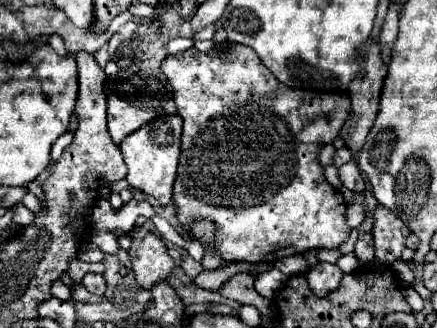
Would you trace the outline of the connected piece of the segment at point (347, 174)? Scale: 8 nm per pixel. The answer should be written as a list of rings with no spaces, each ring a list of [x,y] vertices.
[[[354,160],[346,162],[344,166],[340,166],[338,174],[340,174],[340,180],[342,180],[342,184],[344,184],[346,188],[356,190],[356,192],[364,192],[364,190],[366,190],[366,184],[364,184],[362,172],[360,172],[360,168],[356,166]]]

